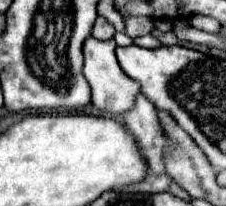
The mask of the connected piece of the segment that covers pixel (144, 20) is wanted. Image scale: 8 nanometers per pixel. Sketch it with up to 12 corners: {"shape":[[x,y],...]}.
{"shape":[[123,16],[125,34],[137,38],[151,34],[153,20],[147,16]]}

